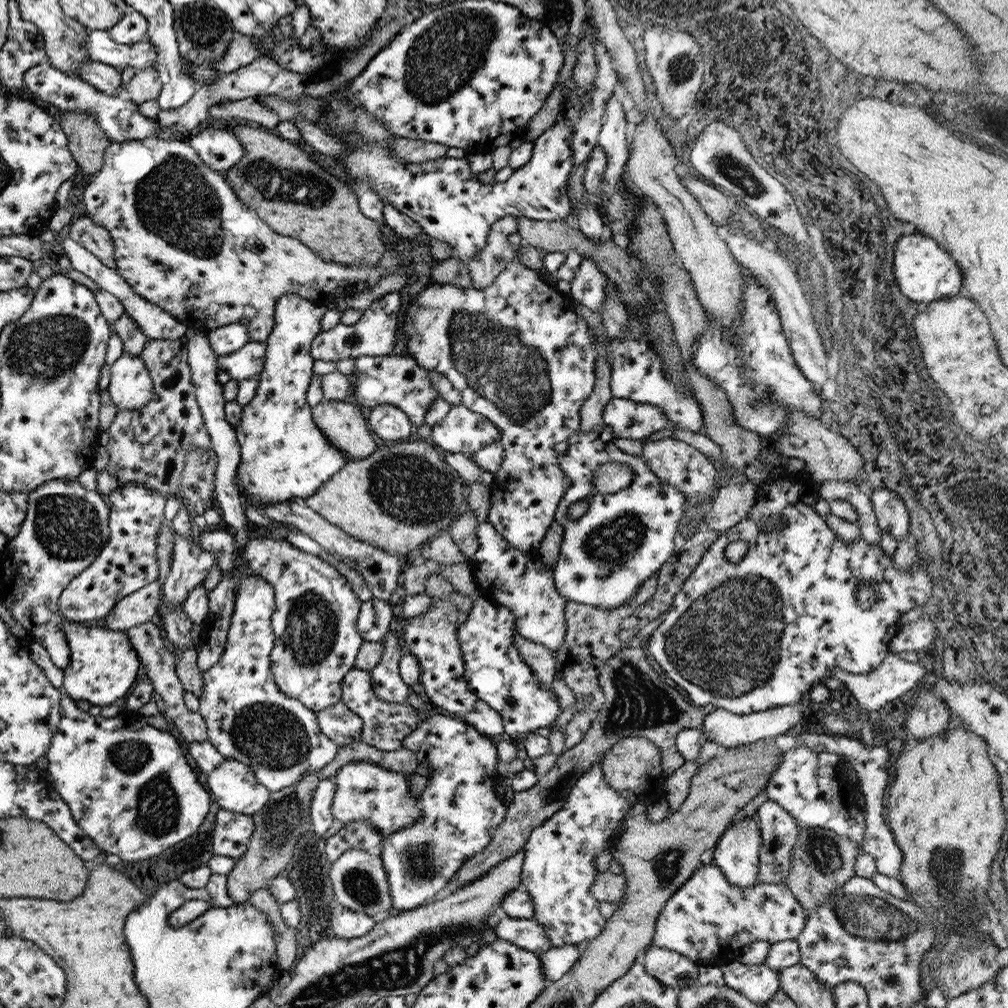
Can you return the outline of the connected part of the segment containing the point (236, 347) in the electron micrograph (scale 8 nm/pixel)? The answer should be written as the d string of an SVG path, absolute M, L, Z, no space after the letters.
M233 323L206 331L210 350L217 356L225 356L239 351L248 342L247 328Z

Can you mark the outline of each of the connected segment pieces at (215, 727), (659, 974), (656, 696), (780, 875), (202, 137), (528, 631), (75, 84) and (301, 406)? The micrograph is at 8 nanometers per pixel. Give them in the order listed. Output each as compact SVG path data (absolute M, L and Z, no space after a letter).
M234 560L235 567L233 567L233 578L237 578L237 587L235 587L235 595L233 595L233 611L231 611L230 622L227 628L227 636L225 639L225 647L221 651L221 657L217 660L217 663L211 665L211 667L201 671L201 695L199 695L198 714L203 718L205 722L205 728L207 728L207 741L213 745L213 748L223 756L224 759L233 759L237 762L245 764L254 774L255 780L259 781L267 790L272 794L280 791L282 788L288 787L297 780L301 779L301 776L307 775L310 772L318 772L323 766L326 766L328 762L335 756L338 746L333 744L327 736L322 735L317 724L317 718L311 709L305 708L299 700L292 699L290 696L283 694L275 685L271 669L269 668L270 652L275 642L275 635L271 633L270 624L274 620L275 606L274 606L274 590L270 584L267 584L265 580L257 575L245 575L245 567L243 567L242 560Z
M653 944L644 950L643 967L646 974L673 990L682 990L697 984L696 962Z
M642 645L623 648L609 657L598 670L597 684L602 692L602 703L593 715L583 740L560 753L553 768L540 775L531 788L514 792L503 820L489 832L491 836L489 843L481 851L463 861L461 867L451 877L450 881L455 882L457 888L478 880L497 863L523 848L529 833L563 806L569 788L577 782L579 776L583 776L595 764L600 764L605 752L619 740L645 737L651 741L659 748L661 769L667 774L683 764L684 759L675 748L675 736L682 728L699 729L703 724L703 712L699 711L699 708L694 708L686 696L657 677L645 659Z
M772 800L765 801L757 807L755 816L761 828L756 882L785 884L791 847L797 837L795 821Z
M204 128L186 141L203 164L207 164L209 170L220 173L220 176L237 163L245 152L237 137L221 128Z
M487 520L478 524L476 552L468 560L477 592L483 599L503 605L513 613L517 635L553 651L563 644L563 635L566 632L563 612L567 601L555 590L553 567L541 563L538 550L521 553L504 539Z
M46 61L29 68L22 78L23 86L27 87L33 94L39 96L41 100L46 100L51 105L59 109L71 109L75 112L87 111L93 115L93 119L99 125L100 130L107 136L110 142L126 142L129 140L139 140L147 137L159 136L159 123L156 118L146 118L137 111L137 104L129 101L123 95L107 95L87 83L67 76L59 70L52 68Z
M283 294L275 302L273 328L264 340L263 369L251 402L241 407L241 419L234 428L240 454L236 482L257 505L305 500L349 461L313 424L312 406L306 401L313 368L310 344L321 331L319 321L326 309L297 294Z

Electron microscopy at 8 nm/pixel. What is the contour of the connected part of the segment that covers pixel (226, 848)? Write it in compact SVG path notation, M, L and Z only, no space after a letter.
M219 809L215 815L212 854L237 859L245 854L249 838L253 834L250 815L235 814Z

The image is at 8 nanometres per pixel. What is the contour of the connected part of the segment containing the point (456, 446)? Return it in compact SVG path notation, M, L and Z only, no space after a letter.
M453 405L439 423L431 427L429 443L443 454L473 454L477 449L499 441L499 432L484 416L467 410L463 405Z

